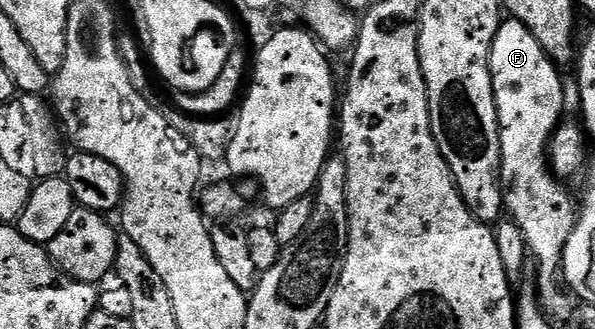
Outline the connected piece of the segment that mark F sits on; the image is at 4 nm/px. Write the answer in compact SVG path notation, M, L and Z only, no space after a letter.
M514 17L501 21L494 36L494 44L490 48L488 63L500 125L500 180L504 191L506 214L511 221L518 224L528 245L529 255L540 265L539 289L552 290L562 270L564 246L574 232L578 217L577 203L572 203L572 194L564 187L567 185L552 173L548 155L552 135L562 122L560 105L564 102L564 86L560 83L559 72L556 71L559 70L557 63L551 61L542 44L534 40L530 28L526 28L526 24L522 24Z

